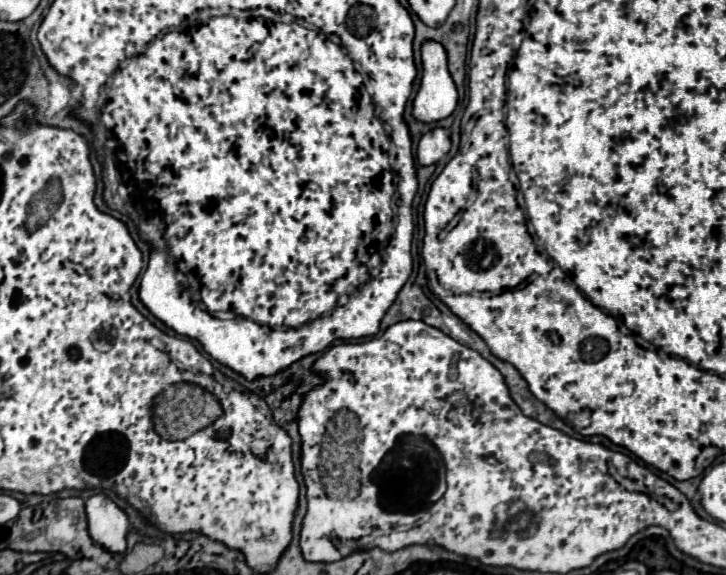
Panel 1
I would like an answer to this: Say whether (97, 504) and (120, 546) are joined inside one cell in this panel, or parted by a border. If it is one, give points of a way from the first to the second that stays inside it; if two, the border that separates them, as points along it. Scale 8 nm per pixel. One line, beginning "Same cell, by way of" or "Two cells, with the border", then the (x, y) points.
Same cell, by way of (107, 524)

